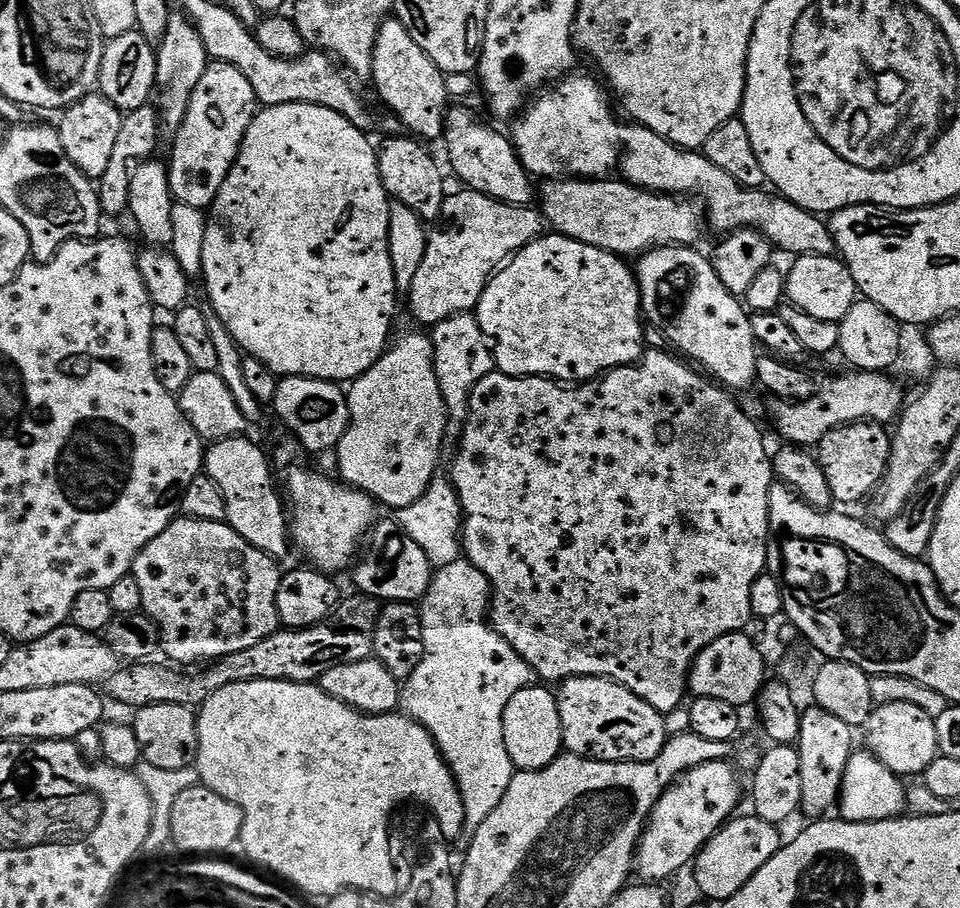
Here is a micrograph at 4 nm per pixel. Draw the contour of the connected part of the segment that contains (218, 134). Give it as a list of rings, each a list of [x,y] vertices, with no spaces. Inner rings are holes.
[[[209,63],[202,82],[190,98],[186,118],[171,137],[172,157],[166,160],[175,203],[203,208],[212,207],[240,153],[242,138],[258,111],[258,101],[242,70],[229,64]]]

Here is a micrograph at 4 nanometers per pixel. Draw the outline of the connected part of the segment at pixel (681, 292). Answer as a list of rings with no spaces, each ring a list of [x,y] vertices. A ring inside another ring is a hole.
[[[692,246],[651,248],[635,261],[634,271],[640,287],[640,307],[643,315],[663,332],[665,341],[669,345],[672,343],[671,347],[681,357],[703,369],[715,383],[728,390],[753,387],[756,384],[758,345],[752,329],[752,316],[738,297],[730,294],[726,286],[722,286],[722,278],[718,278],[711,259],[705,253],[704,257],[696,251],[700,250]]]

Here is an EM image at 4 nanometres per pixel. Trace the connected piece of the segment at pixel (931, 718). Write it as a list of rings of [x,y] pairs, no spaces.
[[[890,702],[873,707],[868,721],[862,726],[867,751],[875,756],[882,766],[886,766],[895,776],[919,777],[940,755],[938,750],[938,730],[935,715],[927,712],[920,702]]]

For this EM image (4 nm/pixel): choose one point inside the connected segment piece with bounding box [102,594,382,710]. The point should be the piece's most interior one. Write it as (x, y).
(302, 655)

